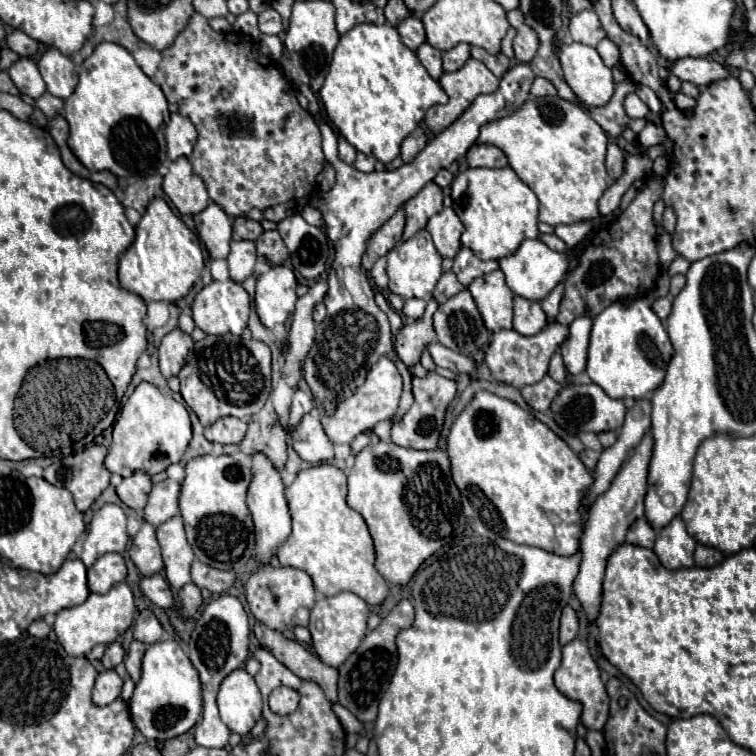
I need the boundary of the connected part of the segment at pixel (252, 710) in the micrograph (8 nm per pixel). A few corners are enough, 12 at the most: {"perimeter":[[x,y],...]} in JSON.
{"perimeter":[[232,670],[216,696],[222,722],[248,734],[260,720],[254,678]]}

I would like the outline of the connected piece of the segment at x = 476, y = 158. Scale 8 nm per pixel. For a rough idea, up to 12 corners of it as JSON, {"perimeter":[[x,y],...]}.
{"perimeter":[[490,144],[466,152],[470,168],[504,168],[506,156]]}

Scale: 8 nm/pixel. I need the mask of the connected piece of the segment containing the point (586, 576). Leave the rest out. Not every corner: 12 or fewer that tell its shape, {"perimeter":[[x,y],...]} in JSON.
{"perimeter":[[646,432],[588,512],[574,592],[590,620],[606,558],[644,516]]}

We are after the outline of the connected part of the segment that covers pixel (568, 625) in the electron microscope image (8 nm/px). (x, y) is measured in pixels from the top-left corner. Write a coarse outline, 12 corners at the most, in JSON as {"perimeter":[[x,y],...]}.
{"perimeter":[[566,606],[560,620],[560,644],[578,634],[576,612]]}

